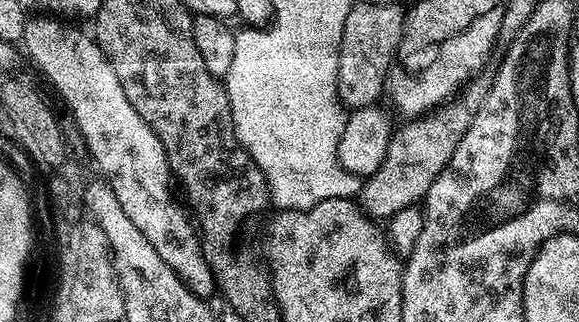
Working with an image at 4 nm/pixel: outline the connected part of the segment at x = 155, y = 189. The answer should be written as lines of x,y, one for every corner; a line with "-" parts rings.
58,17
27,18
21,46
26,46
31,61
46,74
47,81
66,102
65,110
80,129
89,158
94,158
95,165
102,170
101,178
116,193
116,201
120,201
132,225
148,237
148,245
164,257
191,293
199,297
215,294
214,278
202,256
195,224
170,196
172,172
160,137
152,133
144,117
132,109
132,101
124,97
120,77
116,77
116,69
112,69
108,57
98,48
93,34
85,35
80,28
66,23
69,22

